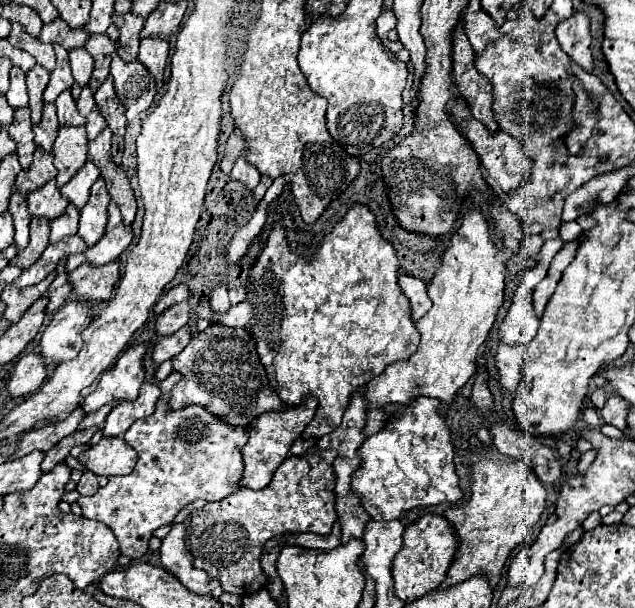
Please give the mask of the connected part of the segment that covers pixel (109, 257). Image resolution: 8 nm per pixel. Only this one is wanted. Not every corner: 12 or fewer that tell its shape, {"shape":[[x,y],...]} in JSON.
{"shape":[[109,204],[105,236],[69,256],[67,272],[83,262],[109,264],[133,240],[117,204]]}

